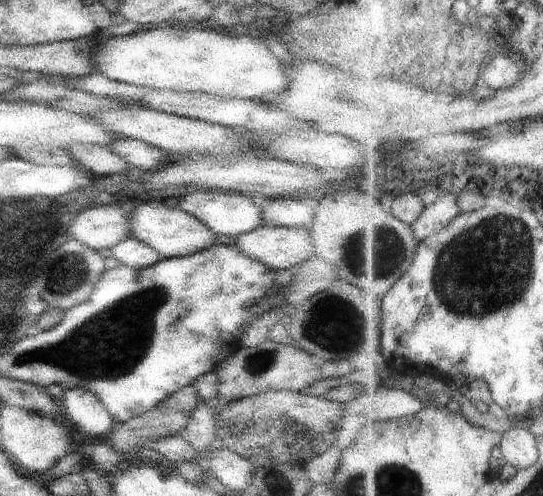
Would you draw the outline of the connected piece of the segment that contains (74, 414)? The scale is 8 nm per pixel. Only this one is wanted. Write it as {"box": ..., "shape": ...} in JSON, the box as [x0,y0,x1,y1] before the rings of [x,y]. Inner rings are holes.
{"box":[62,388,115,438],"shape":[[[84,388],[65,389],[64,395],[62,407],[68,421],[86,431],[90,438],[106,437],[115,423],[99,397]]]}

